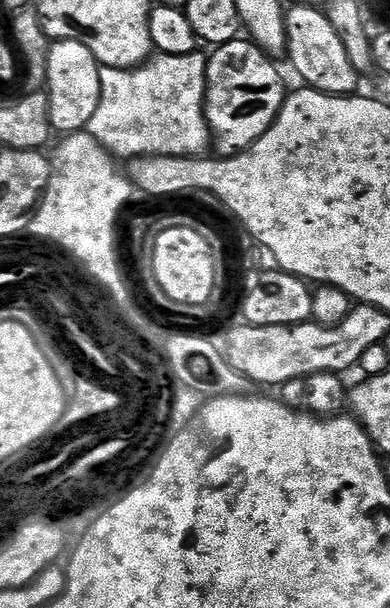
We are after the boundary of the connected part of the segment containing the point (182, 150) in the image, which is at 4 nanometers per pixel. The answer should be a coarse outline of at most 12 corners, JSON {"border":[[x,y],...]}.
{"border":[[203,54],[100,68],[86,131],[120,161],[210,147]]}

